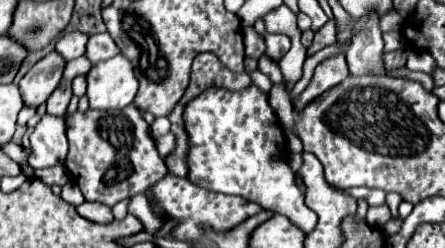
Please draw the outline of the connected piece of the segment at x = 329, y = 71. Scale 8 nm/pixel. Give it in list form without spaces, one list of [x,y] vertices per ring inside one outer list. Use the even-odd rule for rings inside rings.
[[[339,54],[339,56],[335,56],[335,58],[323,60],[323,62],[315,68],[315,74],[313,74],[313,78],[311,78],[307,90],[293,100],[293,106],[295,106],[297,116],[299,116],[301,108],[305,108],[309,102],[313,102],[313,98],[317,98],[317,96],[323,94],[325,90],[333,88],[335,84],[343,82],[347,76],[349,76],[349,70],[347,70],[347,64],[345,64],[343,54]]]

